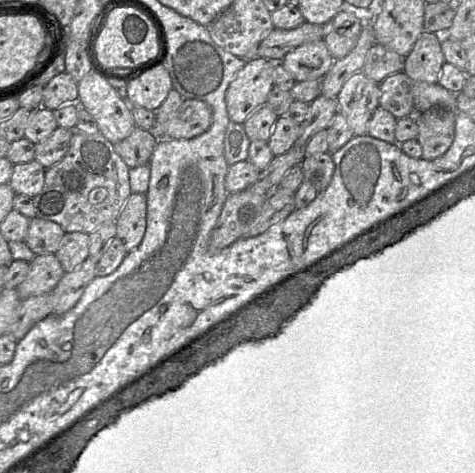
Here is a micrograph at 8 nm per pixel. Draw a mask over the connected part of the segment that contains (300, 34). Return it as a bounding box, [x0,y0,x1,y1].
[257,22,327,61]

